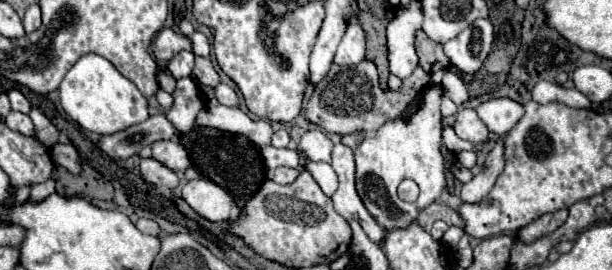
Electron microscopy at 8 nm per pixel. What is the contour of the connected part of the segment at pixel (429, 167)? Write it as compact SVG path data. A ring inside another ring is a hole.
M438 76L432 78L430 86L424 90L420 106L414 114L410 114L408 118L398 116L386 124L382 124L378 128L378 132L370 138L364 138L362 144L356 148L356 190L364 202L364 206L368 208L368 212L372 216L376 216L376 222L384 228L384 230L392 230L392 228L404 228L410 222L416 220L418 212L422 208L426 208L428 204L432 204L434 200L438 200L438 196L442 194L444 186L446 186L446 178L444 178L444 158L440 152L442 146L442 114L440 114L440 100L442 100L442 86L438 82ZM404 178L412 178L418 186L420 186L420 196L416 202L402 202L396 194L398 184Z

